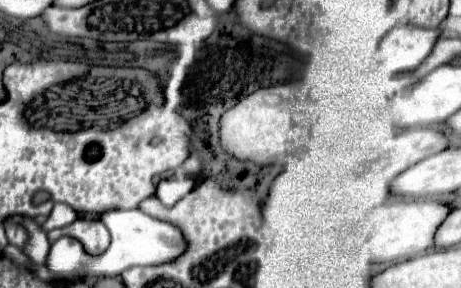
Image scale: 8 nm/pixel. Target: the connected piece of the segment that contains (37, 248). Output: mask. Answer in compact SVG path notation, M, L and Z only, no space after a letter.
M27 218L23 222L25 230L29 232L29 242L25 246L25 254L35 262L35 264L45 264L45 258L47 258L47 252L49 252L49 240L47 240L47 234L31 220Z

